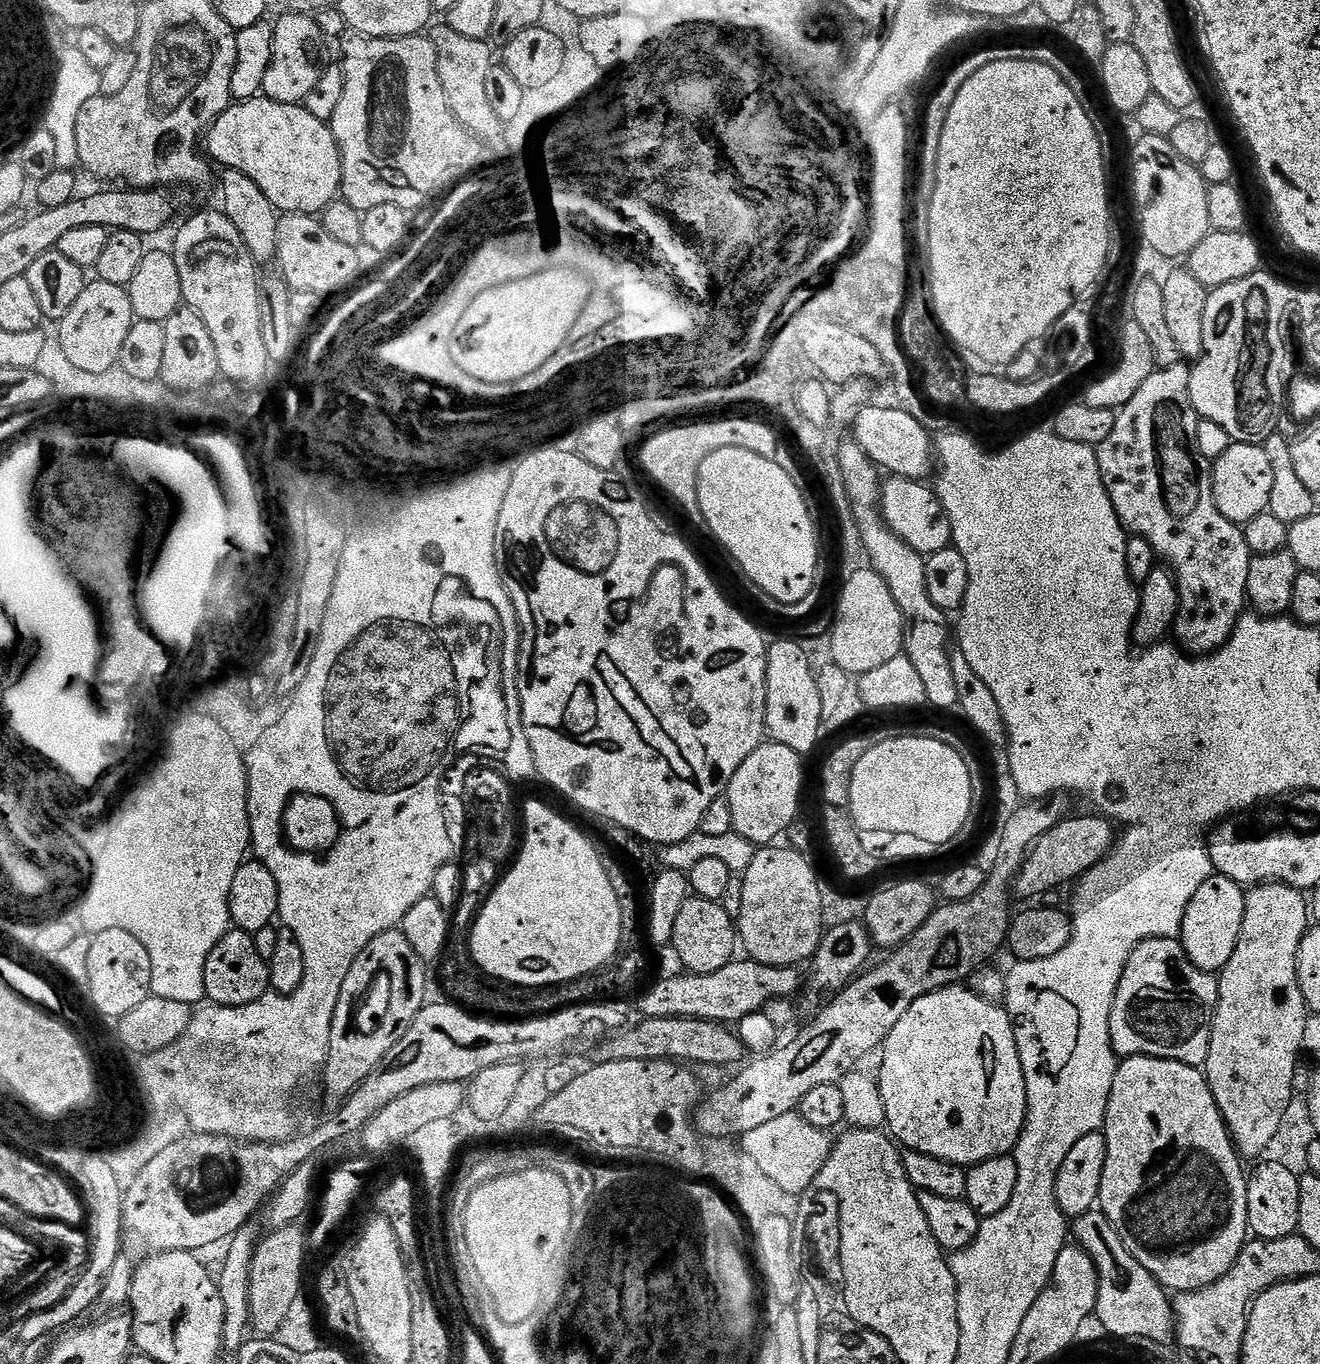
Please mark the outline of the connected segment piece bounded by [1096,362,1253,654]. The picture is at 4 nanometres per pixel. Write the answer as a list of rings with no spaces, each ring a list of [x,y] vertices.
[[[1184,362],[1170,366],[1169,368],[1157,368],[1155,372],[1152,372],[1150,378],[1146,378],[1146,382],[1142,382],[1142,387],[1138,389],[1138,394],[1134,394],[1134,398],[1130,398],[1130,402],[1126,402],[1126,406],[1116,412],[1114,430],[1110,430],[1110,438],[1106,438],[1098,445],[1096,448],[1096,457],[1098,458],[1098,466],[1100,467],[1100,477],[1106,486],[1106,494],[1110,494],[1110,502],[1114,502],[1114,510],[1118,514],[1120,521],[1124,523],[1125,529],[1132,536],[1146,538],[1150,542],[1152,549],[1156,551],[1157,557],[1164,559],[1165,556],[1168,559],[1166,564],[1175,577],[1177,592],[1180,595],[1179,615],[1174,625],[1174,636],[1175,634],[1177,636],[1175,639],[1189,653],[1211,654],[1228,641],[1230,634],[1236,629],[1236,623],[1239,622],[1242,613],[1245,611],[1246,597],[1248,595],[1248,575],[1250,574],[1250,562],[1253,555],[1246,546],[1243,527],[1230,522],[1230,518],[1222,515],[1214,502],[1214,494],[1212,493],[1212,468],[1209,461],[1205,460],[1203,454],[1198,450],[1198,422],[1200,421],[1200,417],[1196,415],[1194,406],[1190,402],[1191,373],[1191,367]]]

